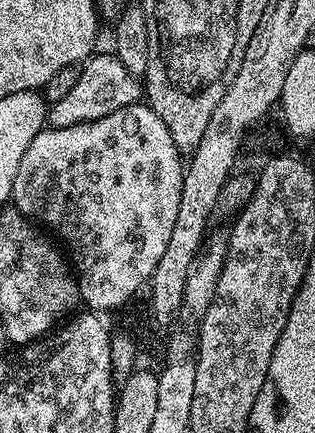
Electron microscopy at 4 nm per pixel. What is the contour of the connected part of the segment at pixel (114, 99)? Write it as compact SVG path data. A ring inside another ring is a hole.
M115 53L98 54L89 57L79 67L80 75L78 80L74 80L74 88L70 88L70 92L66 92L66 96L62 96L62 100L53 102L47 107L46 122L49 127L64 128L79 122L93 122L110 112L118 112L118 108L134 106L141 101L141 79L126 72L126 68L122 68Z

